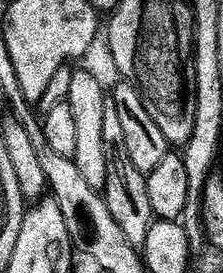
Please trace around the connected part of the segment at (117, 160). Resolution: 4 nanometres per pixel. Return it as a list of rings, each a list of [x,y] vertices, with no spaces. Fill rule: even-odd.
[[[112,99],[105,100],[105,111],[102,121],[102,141],[105,146],[107,161],[107,185],[102,195],[107,207],[124,233],[130,246],[142,249],[146,235],[154,222],[152,206],[150,205],[147,176],[136,169],[126,152],[126,135],[123,132],[122,121],[119,120],[117,106]]]

